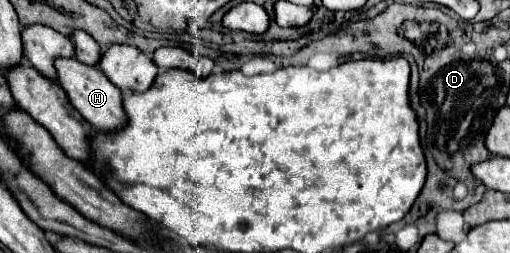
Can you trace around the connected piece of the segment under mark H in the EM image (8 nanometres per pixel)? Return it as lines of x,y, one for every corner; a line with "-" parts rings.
57,58
55,70
57,70
57,82
67,92
73,108
77,108
77,112
81,112
81,116
85,116
85,120
89,120
91,126
107,132
107,130
117,130
125,124
127,118
121,106
123,92
97,66
83,64
77,58

